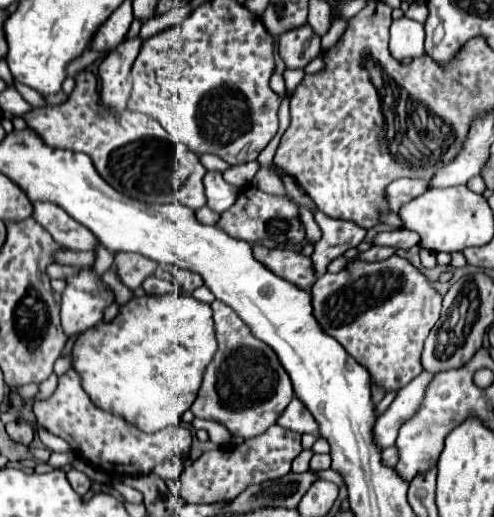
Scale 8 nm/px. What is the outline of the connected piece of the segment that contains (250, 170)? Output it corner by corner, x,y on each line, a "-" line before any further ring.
245,162
245,164
239,164
239,166
231,166
223,178
229,182
229,184
235,184
235,186
243,186
243,184
249,184
253,180
253,176
257,174
259,170
259,164
257,162

